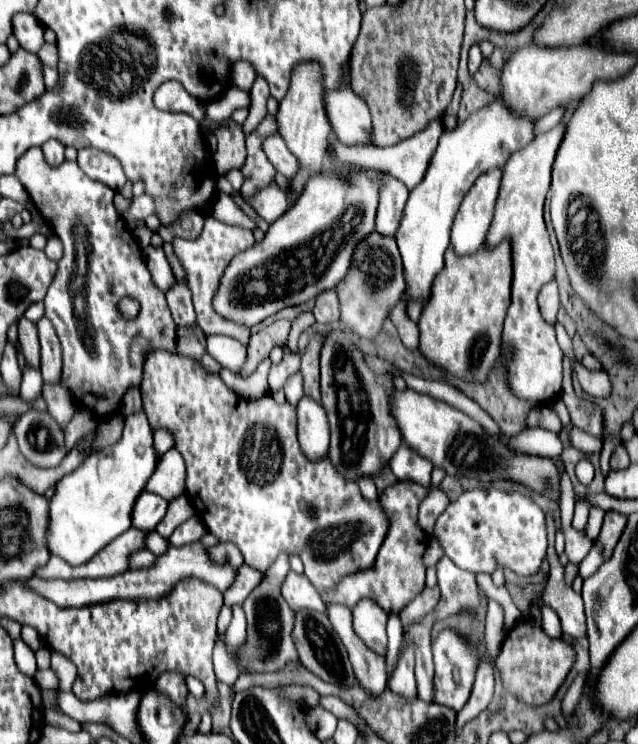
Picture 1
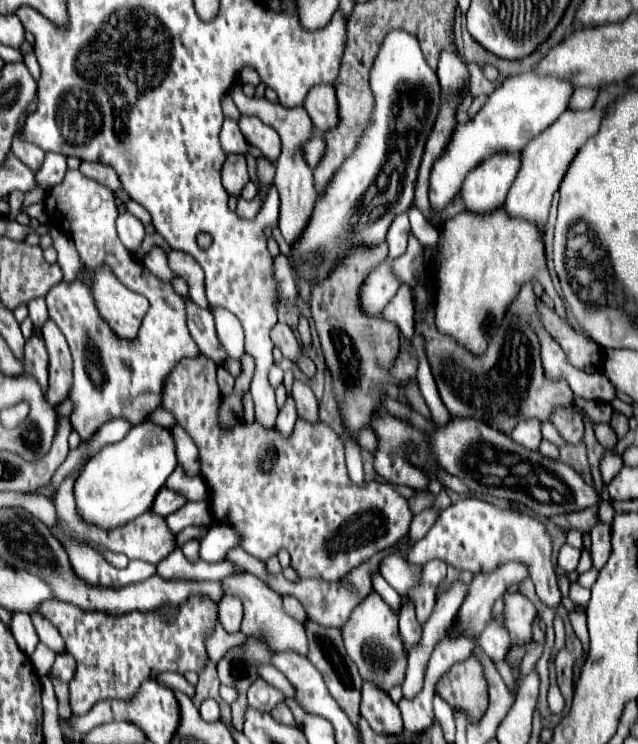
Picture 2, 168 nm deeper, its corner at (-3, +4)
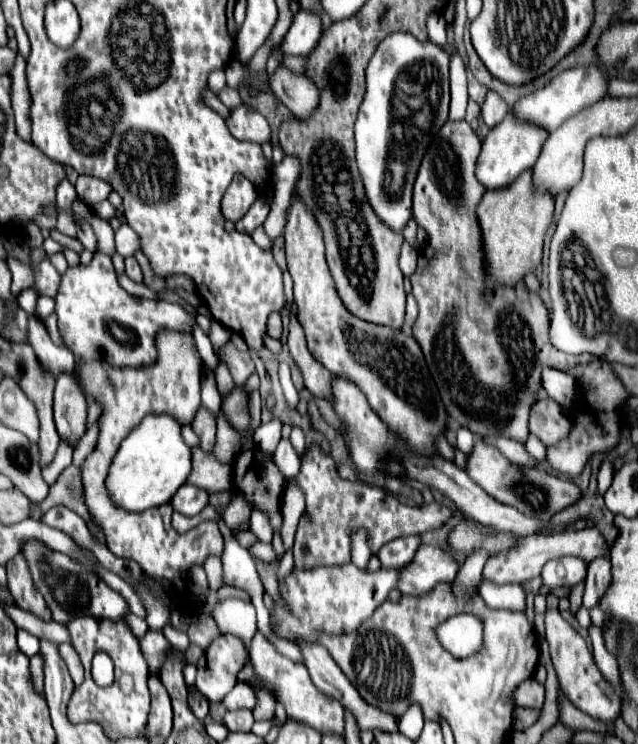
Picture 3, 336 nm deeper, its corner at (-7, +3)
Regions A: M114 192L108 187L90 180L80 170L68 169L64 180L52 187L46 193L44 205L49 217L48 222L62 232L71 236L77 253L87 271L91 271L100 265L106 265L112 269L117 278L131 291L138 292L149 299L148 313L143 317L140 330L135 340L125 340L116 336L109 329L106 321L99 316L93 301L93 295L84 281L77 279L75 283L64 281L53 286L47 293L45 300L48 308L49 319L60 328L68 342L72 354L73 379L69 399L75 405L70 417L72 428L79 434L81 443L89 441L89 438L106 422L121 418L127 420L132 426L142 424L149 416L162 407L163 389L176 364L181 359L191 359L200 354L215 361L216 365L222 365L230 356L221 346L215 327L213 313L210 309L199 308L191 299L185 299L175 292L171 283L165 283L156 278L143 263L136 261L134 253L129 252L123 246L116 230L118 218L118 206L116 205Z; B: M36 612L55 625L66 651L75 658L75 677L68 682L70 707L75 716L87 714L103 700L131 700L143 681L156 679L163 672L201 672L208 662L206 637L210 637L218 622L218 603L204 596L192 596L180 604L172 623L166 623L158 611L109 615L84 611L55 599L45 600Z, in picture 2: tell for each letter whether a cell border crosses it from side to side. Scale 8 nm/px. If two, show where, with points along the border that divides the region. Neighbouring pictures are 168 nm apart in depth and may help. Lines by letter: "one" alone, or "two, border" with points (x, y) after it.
A: two, border (185, 299), (187, 330), (201, 353)
B: one

